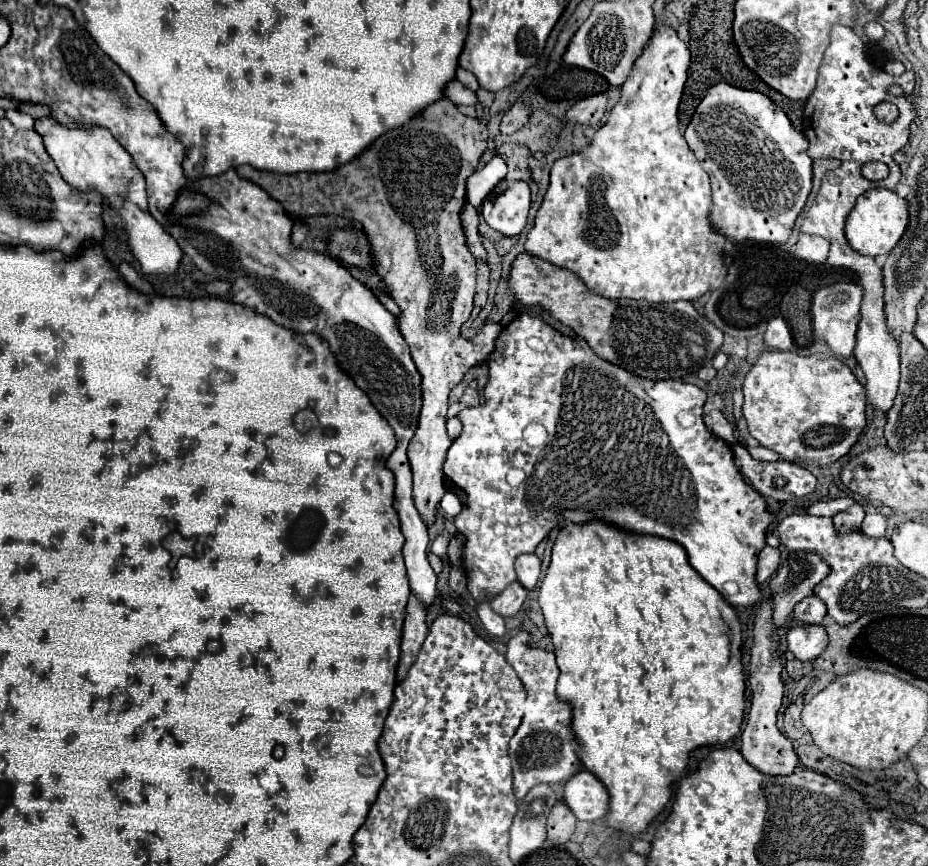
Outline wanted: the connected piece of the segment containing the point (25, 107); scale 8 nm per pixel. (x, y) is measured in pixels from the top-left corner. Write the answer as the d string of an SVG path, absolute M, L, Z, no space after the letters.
M20 103L20 111L24 111L24 113L32 115L34 119L40 119L40 117L50 115L50 107L40 105L40 103Z

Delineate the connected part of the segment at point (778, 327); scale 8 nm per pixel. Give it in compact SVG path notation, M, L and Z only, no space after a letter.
M780 317L770 319L768 329L764 333L764 345L770 349L778 349L778 351L788 351L792 347L792 337L784 319Z

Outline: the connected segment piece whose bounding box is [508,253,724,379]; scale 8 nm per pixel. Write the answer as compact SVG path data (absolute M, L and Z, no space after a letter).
M522 253L510 275L510 291L524 305L542 305L558 321L570 325L602 359L620 365L644 379L682 379L710 365L722 347L722 331L702 317L690 301L654 305L634 299L608 299L592 293L568 269Z

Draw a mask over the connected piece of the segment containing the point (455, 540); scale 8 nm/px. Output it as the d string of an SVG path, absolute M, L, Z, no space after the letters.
M460 535L452 537L452 541L450 541L450 563L452 563L452 565L456 565L456 567L460 567L460 565L462 565L462 563L460 563L462 545L464 545L464 539L462 539Z

